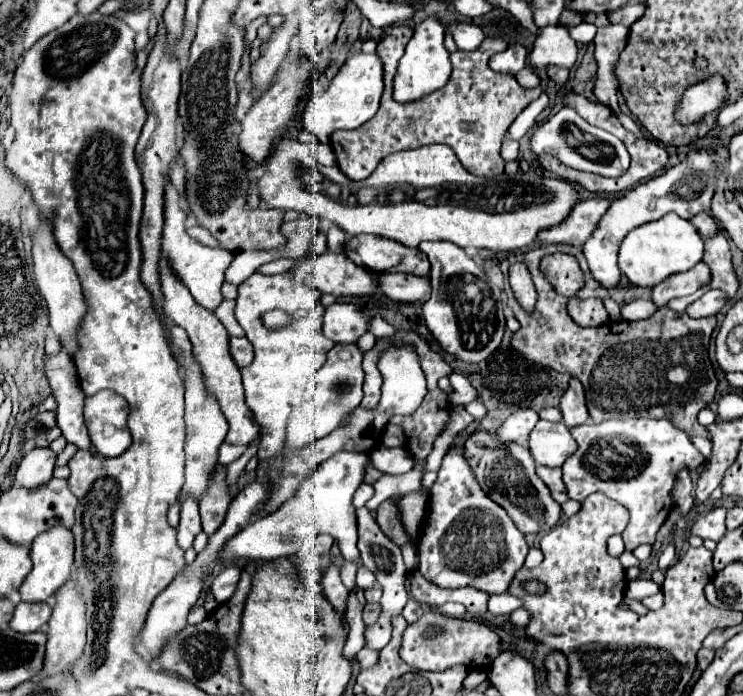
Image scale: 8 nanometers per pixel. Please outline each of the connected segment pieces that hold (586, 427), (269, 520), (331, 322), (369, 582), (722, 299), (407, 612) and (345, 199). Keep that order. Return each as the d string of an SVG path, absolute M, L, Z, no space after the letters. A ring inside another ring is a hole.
M608 419L600 425L596 423L584 423L578 427L570 427L572 437L578 443L578 449L568 461L562 465L562 479L568 491L568 497L574 501L584 501L592 491L602 491L604 495L616 499L620 505L624 505L630 511L630 523L624 529L622 537L626 543L626 549L634 551L642 543L654 543L656 533L660 525L666 521L670 507L672 507L672 487L676 483L676 475L682 469L698 469L704 463L704 457L700 451L692 445L690 437L676 429L672 421L668 419Z
M340 451L330 457L306 481L302 481L294 499L286 501L276 513L256 519L254 523L238 531L234 537L230 537L222 547L218 565L222 565L222 559L274 561L280 557L290 557L298 553L302 541L314 539L322 533L332 535L340 543L340 551L346 561L358 561L360 551L356 547L356 507L352 505L352 497L362 485L368 465L368 453Z
M332 303L324 315L324 335L334 343L356 343L368 331L368 317L358 309L352 303Z
M358 567L358 579L356 579L356 583L358 583L358 587L360 589L368 589L368 587L374 587L374 581L376 581L376 577L366 569L366 567Z
M710 289L698 301L688 305L686 313L694 319L710 317L710 315L716 315L724 305L726 305L726 295L720 289Z
M410 597L402 611L402 616L408 624L411 624L416 622L428 609L426 604L419 603Z
M282 137L276 141L264 165L258 187L266 207L282 211L294 209L330 221L348 233L348 237L370 233L394 239L406 247L418 247L422 241L450 241L460 247L512 251L530 245L540 229L564 221L578 199L566 181L554 177L540 179L522 171L514 177L518 179L508 175L494 179L470 175L448 145L432 143L384 157L368 179L354 183L344 177L336 165L322 167L312 163L312 159L308 159L308 145L302 145L296 137ZM386 185L388 197L390 189L402 193L400 203L354 203L358 189L382 189Z

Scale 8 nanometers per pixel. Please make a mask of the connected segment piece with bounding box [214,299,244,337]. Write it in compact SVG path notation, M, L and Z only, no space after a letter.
M224 299L214 313L216 313L216 317L220 317L220 321L228 329L230 337L242 337L244 329L240 327L240 323L234 317L234 303L236 303L234 299Z

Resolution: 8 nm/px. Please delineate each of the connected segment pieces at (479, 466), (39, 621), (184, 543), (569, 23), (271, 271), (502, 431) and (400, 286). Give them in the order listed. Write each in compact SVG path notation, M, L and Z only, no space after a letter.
M474 433L466 445L464 445L464 457L472 465L472 471L476 475L476 481L482 485L482 489L492 497L492 501L500 503L506 513L512 517L516 527L528 535L528 533L540 533L540 531L550 531L560 515L562 509L560 505L550 497L548 487L544 481L536 475L534 459L526 447L520 445L510 445L510 447L498 447L490 449L484 443L490 443L492 435L488 433Z
M20 603L14 611L10 627L18 633L32 633L38 631L42 625L48 623L52 607L48 603Z
M184 497L182 511L180 511L180 525L178 525L178 545L186 551L192 547L194 537L202 531L198 503L190 497Z
M565 9L560 16L558 24L569 30L570 28L580 24L582 21L583 14Z
M279 259L260 266L257 272L262 273L264 275L275 275L287 272L291 270L294 266L295 260L293 259Z
M520 409L516 413L512 413L496 431L496 439L500 445L510 445L510 443L522 443L524 439L528 439L530 429L536 425L538 421L538 413L534 409Z
M390 273L390 275L380 275L378 283L386 297L400 303L418 303L426 299L426 295L430 293L428 277Z

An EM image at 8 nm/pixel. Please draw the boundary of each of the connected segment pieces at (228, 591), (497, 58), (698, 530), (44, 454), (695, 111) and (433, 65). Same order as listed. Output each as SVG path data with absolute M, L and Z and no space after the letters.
M230 565L230 567L222 569L222 573L214 579L212 593L218 603L224 603L224 601L228 601L228 597L232 597L232 593L236 591L238 579L240 579L240 571L242 571L240 565Z
M522 45L509 46L501 53L492 55L489 60L489 67L500 73L516 73L526 67L528 51Z
M718 507L712 509L710 513L702 515L694 525L692 525L692 535L698 535L702 539L712 539L712 541L720 541L726 535L726 525L724 525L724 517L726 517L726 507Z
M38 447L32 449L30 453L24 455L24 459L16 469L14 475L16 483L28 489L44 485L44 481L52 479L54 463L56 463L56 453L52 449L38 449Z
M720 75L708 77L706 81L700 81L692 85L686 93L684 99L680 101L676 109L676 119L682 125L690 125L700 121L706 113L716 111L726 97L726 83Z
M430 15L416 27L416 33L408 43L406 53L398 63L398 71L394 75L394 99L400 103L418 101L428 93L442 89L448 83L450 73L452 73L452 63L450 63L450 53L444 47L444 25L440 23L438 15Z

